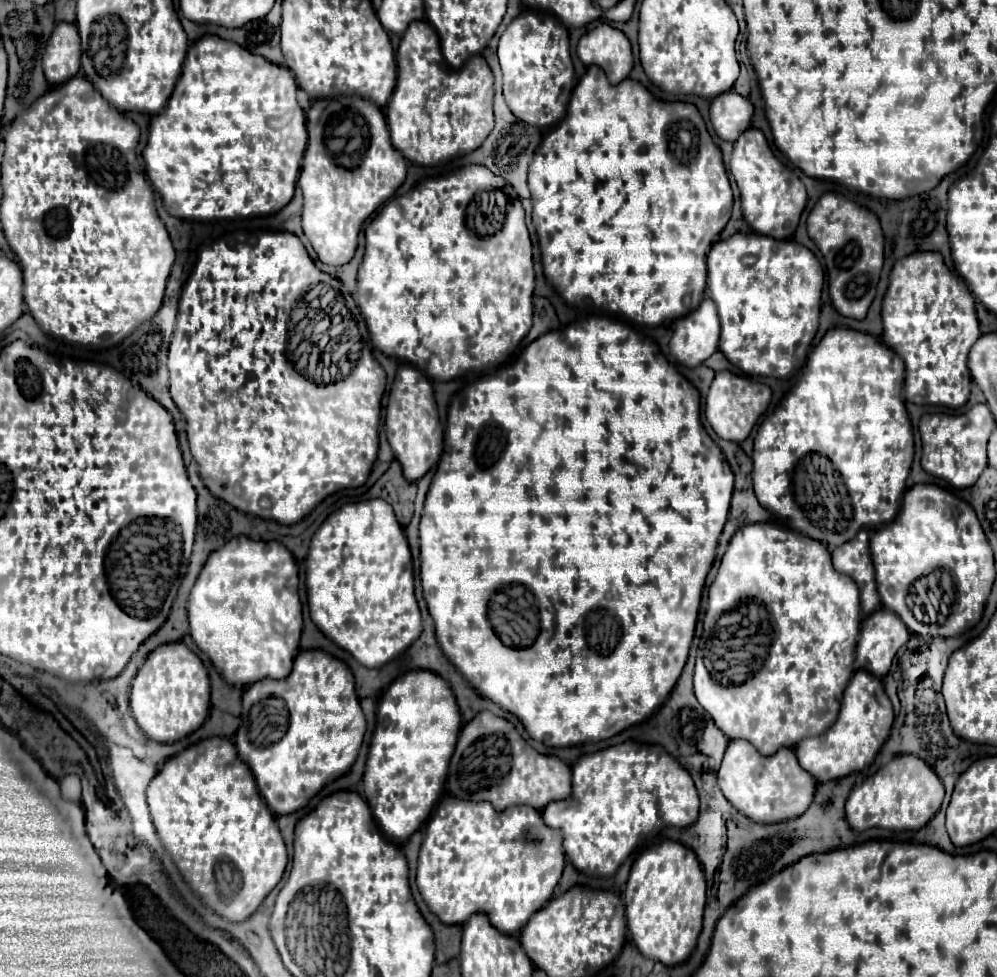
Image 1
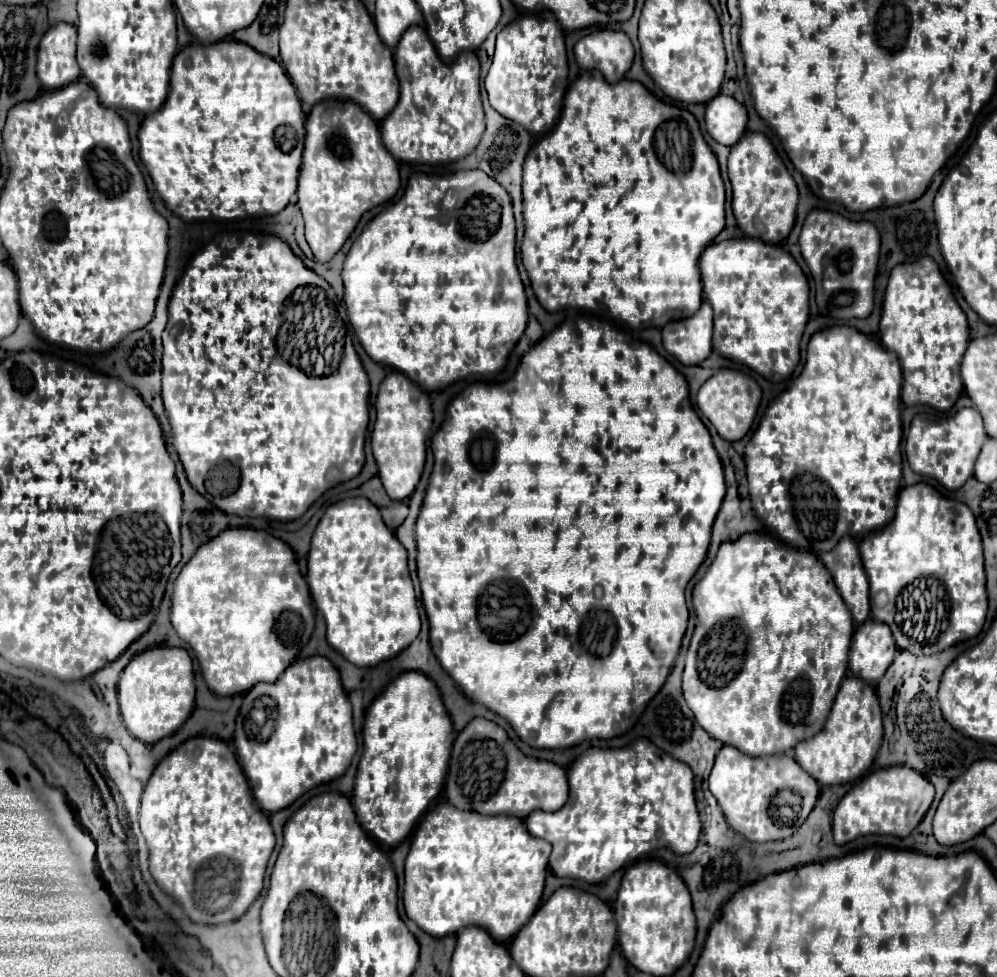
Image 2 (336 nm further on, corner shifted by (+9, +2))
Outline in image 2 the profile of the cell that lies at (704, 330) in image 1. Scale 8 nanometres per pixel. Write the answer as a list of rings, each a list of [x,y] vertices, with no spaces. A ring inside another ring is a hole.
[[[702,302],[700,310],[684,320],[670,322],[662,328],[662,340],[668,354],[686,366],[696,366],[712,352],[712,308]]]

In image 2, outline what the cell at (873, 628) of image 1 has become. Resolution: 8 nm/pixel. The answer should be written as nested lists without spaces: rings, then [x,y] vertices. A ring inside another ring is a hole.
[[[866,620],[856,628],[850,646],[850,670],[866,682],[878,682],[892,664],[896,644],[888,624]]]

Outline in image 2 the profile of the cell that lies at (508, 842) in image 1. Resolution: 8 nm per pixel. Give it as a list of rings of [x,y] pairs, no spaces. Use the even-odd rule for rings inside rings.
[[[440,802],[428,810],[428,814],[424,814],[406,856],[406,914],[430,936],[440,938],[456,934],[466,926],[480,926],[486,928],[496,942],[506,942],[530,920],[540,904],[550,850],[552,846],[542,838],[530,836],[524,822],[516,816],[484,816],[478,812],[458,810],[448,802]]]

